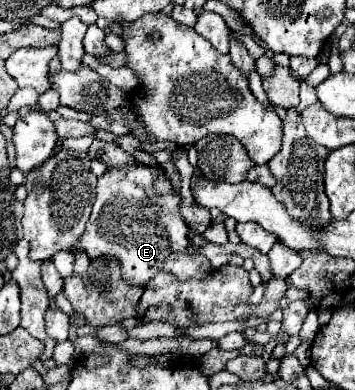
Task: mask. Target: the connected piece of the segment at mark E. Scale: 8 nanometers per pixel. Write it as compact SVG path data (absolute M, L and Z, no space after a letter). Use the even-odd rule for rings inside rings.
M117 166L107 168L97 180L97 198L91 218L73 250L85 250L89 258L111 256L123 266L123 280L127 284L145 286L159 270L175 274L179 280L205 278L213 266L203 256L187 254L189 238L187 224L179 214L179 198L169 194L157 198L151 190L153 178L161 168L149 166ZM171 254L171 258L169 258Z

